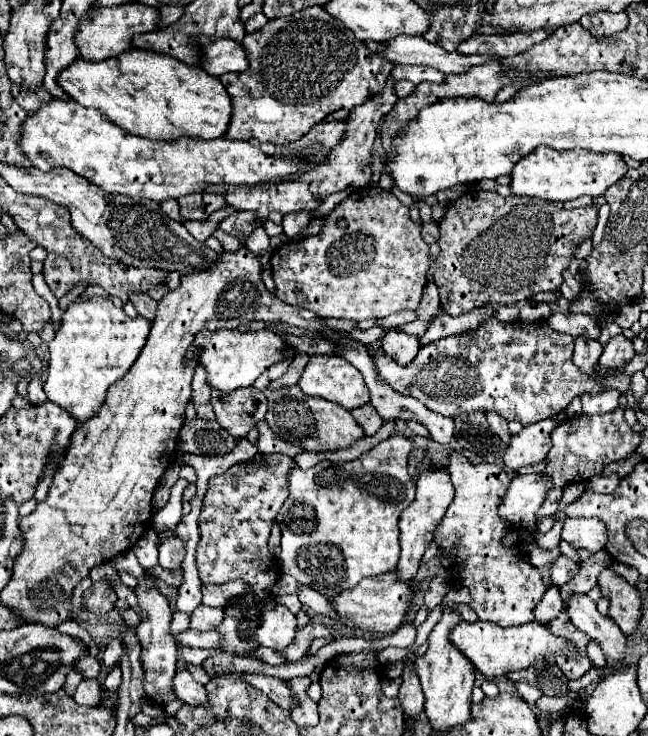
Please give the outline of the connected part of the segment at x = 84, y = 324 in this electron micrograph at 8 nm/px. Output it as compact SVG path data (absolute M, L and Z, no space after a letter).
M79 297L63 313L61 325L55 331L55 339L49 343L51 359L43 387L49 401L65 407L77 421L95 415L105 401L109 385L121 379L139 357L149 329L149 319L141 315L129 317L109 297Z

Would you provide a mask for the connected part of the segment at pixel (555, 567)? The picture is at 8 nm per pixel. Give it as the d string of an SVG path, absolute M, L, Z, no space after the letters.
M561 555L549 565L549 579L555 587L563 587L565 583L569 583L569 579L573 579L577 571L579 571L577 565L569 557Z

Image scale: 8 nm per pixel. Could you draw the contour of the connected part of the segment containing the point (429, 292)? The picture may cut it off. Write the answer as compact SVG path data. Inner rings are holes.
M427 283L427 287L423 289L423 297L421 297L421 303L417 307L417 319L431 319L435 315L441 313L441 305L439 305L439 293L437 293L437 287L435 283Z

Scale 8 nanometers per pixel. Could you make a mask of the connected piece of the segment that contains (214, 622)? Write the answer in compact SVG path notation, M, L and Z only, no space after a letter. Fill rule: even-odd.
M199 605L191 613L189 629L193 629L193 631L211 631L211 629L217 629L221 621L223 621L223 609Z

